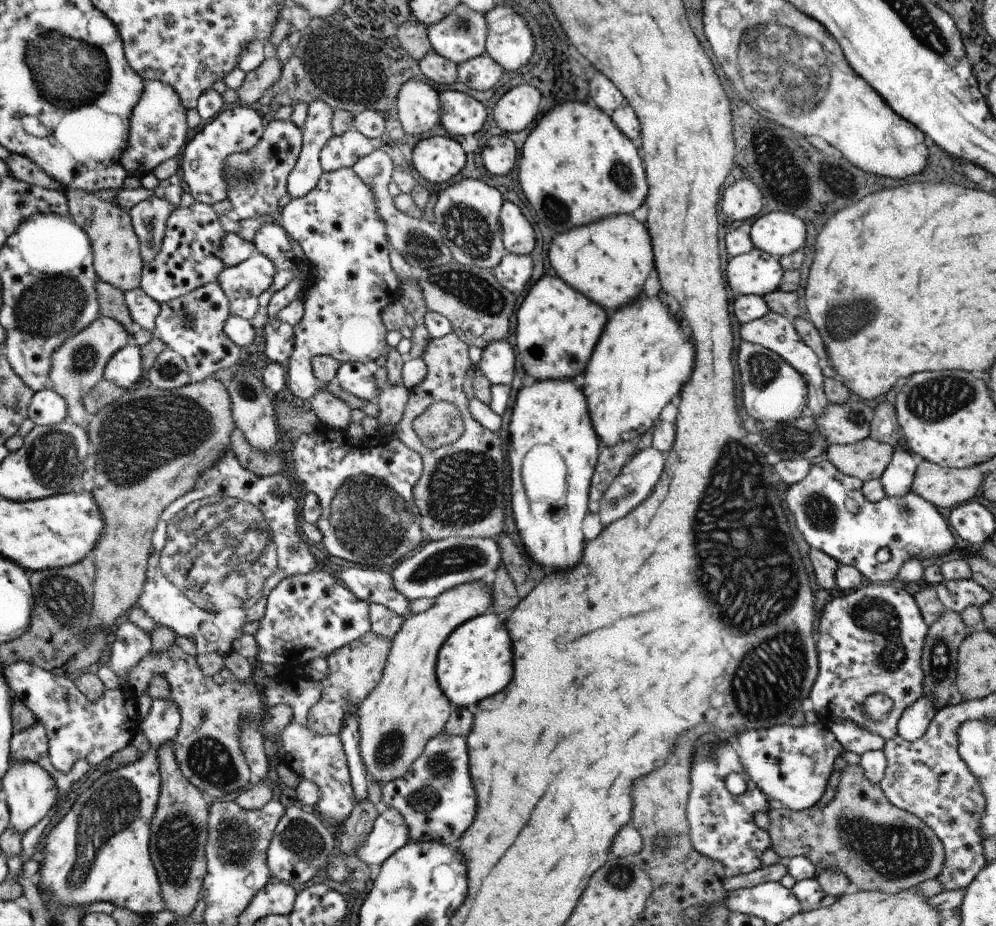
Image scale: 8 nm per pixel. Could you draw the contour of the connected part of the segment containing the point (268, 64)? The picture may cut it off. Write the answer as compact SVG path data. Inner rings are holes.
M277 58L265 59L258 68L247 73L243 87L238 88L236 93L242 105L258 103L265 95L266 90L280 79L284 64Z

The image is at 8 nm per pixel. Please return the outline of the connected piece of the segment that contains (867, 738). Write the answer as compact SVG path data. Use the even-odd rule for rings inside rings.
M838 718L836 722L832 722L830 728L843 750L850 750L858 756L866 750L884 748L885 740L881 736L861 730L860 726L856 726L852 720Z

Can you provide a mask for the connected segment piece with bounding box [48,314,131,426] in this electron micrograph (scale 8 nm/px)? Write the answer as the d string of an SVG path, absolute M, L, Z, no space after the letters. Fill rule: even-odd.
M100 314L99 319L89 327L72 336L60 350L55 352L51 361L49 388L60 394L68 406L68 419L76 425L86 426L91 418L83 406L82 398L88 395L96 384L104 378L107 364L116 353L131 342L126 328L111 317Z

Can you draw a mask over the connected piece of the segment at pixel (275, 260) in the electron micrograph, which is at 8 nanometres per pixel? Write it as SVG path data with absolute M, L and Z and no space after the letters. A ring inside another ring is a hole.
M268 221L257 230L253 239L257 254L264 254L275 265L273 284L259 295L258 313L251 319L254 328L263 329L267 324L268 306L272 296L283 290L295 276L296 256L290 245L290 236L278 221Z

